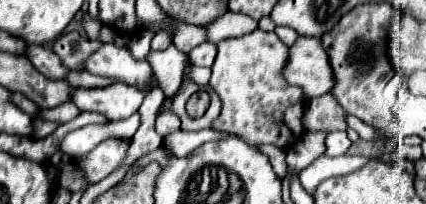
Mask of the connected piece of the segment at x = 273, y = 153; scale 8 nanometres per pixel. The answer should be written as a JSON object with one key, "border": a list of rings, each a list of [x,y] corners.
{"border":[[[261,146],[259,152],[269,158],[273,170],[279,174],[279,178],[283,178],[287,174],[287,164],[285,164],[285,152],[281,152],[279,148],[273,148],[273,146]]]}

